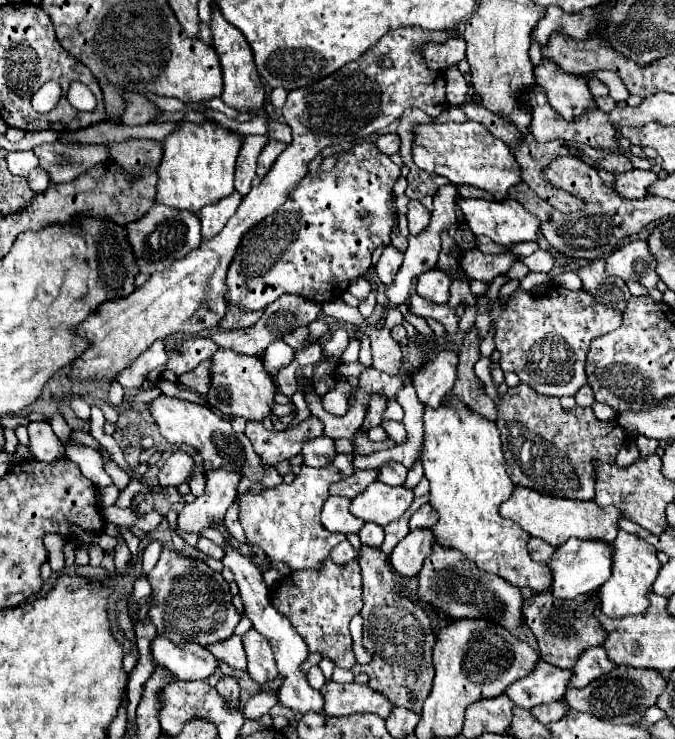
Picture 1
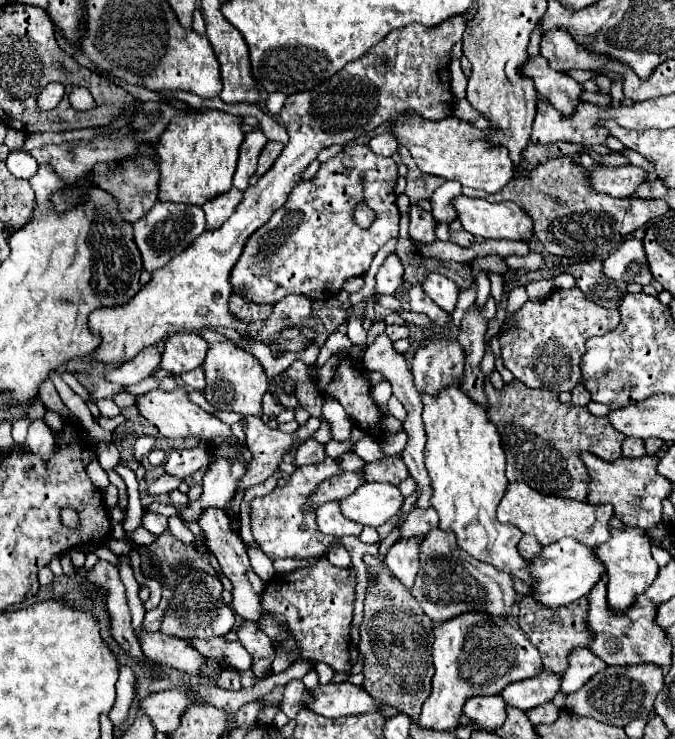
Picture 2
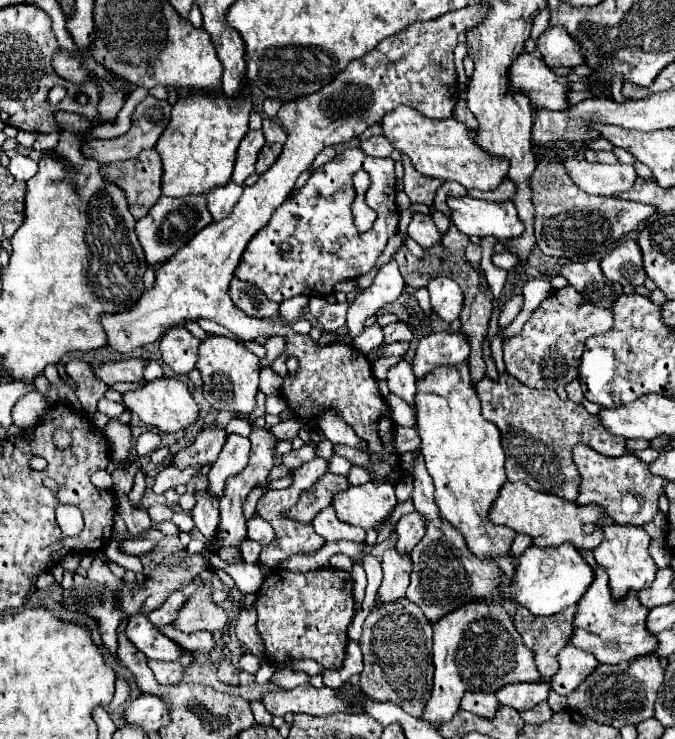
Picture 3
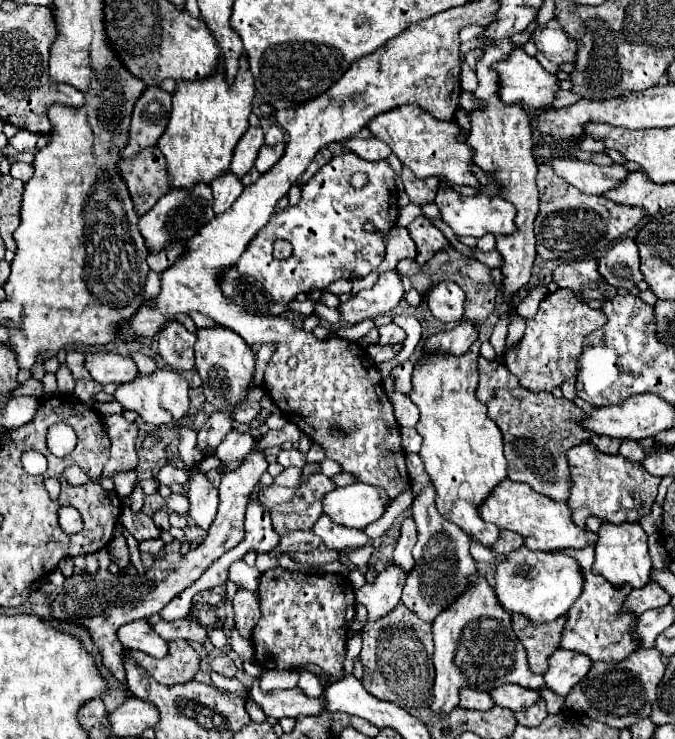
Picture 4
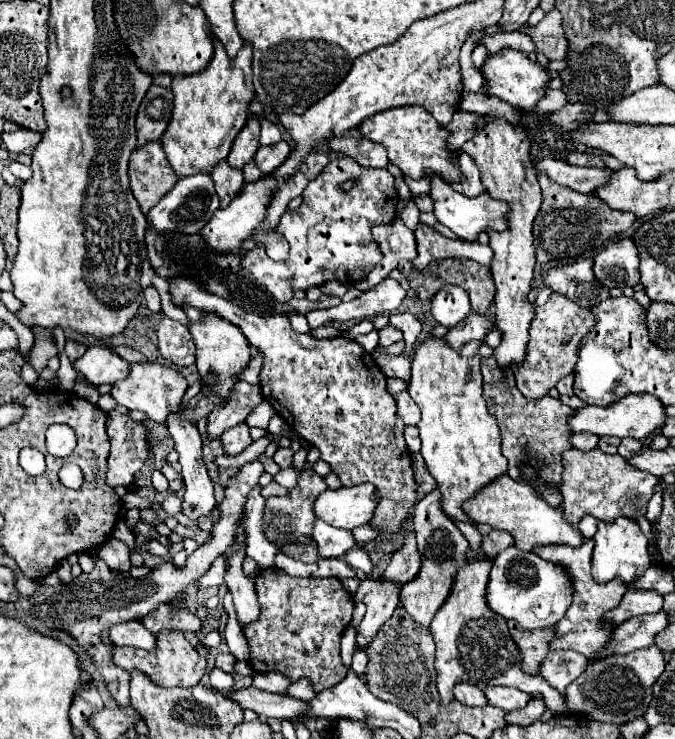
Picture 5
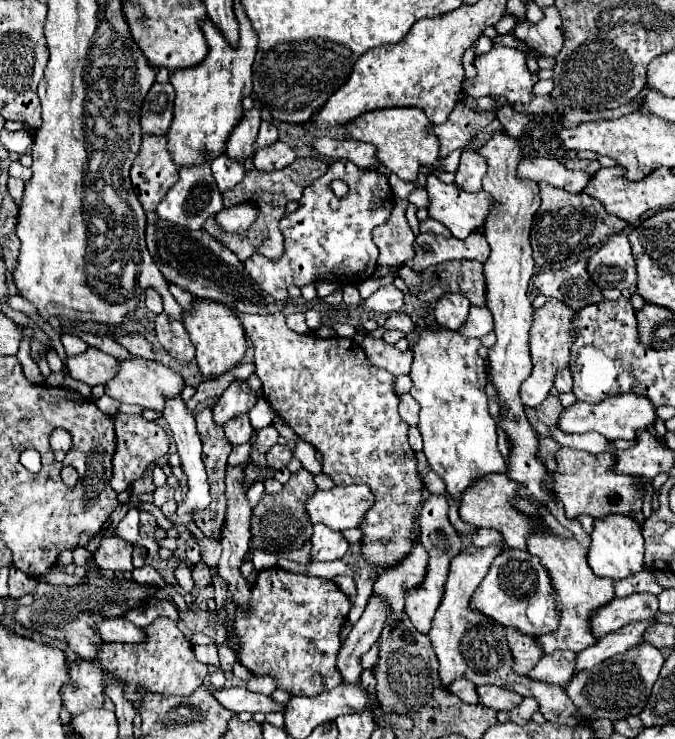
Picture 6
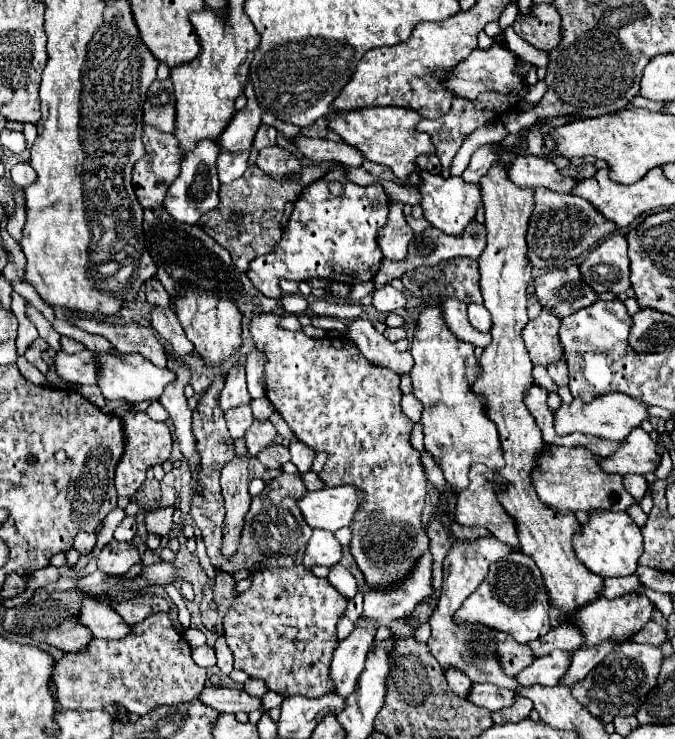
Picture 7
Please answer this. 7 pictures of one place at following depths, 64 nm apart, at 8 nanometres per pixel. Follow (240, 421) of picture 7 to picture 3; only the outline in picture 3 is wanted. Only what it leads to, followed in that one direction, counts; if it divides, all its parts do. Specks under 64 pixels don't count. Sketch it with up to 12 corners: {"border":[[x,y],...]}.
{"border":[[228,440],[208,472],[208,496],[220,500],[228,476],[248,466],[250,440]]}

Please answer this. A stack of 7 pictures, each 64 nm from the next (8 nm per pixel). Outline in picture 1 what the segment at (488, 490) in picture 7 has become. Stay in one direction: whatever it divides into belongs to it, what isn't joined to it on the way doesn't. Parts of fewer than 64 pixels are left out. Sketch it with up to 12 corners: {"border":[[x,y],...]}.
{"border":[[516,486],[500,514],[552,546],[612,542],[618,508]]}

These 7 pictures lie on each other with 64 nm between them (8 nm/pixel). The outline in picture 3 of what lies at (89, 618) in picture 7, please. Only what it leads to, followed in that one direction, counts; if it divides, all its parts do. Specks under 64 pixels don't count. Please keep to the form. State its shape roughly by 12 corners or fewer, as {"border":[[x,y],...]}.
{"border":[[134,616],[126,636],[152,660],[180,660],[180,644]]}

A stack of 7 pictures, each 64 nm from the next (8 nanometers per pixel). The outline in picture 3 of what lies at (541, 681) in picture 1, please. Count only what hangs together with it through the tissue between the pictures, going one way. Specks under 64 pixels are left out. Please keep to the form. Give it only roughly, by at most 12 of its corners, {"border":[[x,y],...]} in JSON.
{"border":[[550,682],[508,684],[496,692],[518,712],[548,700]]}

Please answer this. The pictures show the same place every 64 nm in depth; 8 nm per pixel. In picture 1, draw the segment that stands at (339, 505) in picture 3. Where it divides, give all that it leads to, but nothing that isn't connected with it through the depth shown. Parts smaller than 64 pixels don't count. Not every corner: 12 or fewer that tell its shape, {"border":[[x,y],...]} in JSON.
{"border":[[370,484],[352,514],[386,526],[412,506],[404,486]]}

